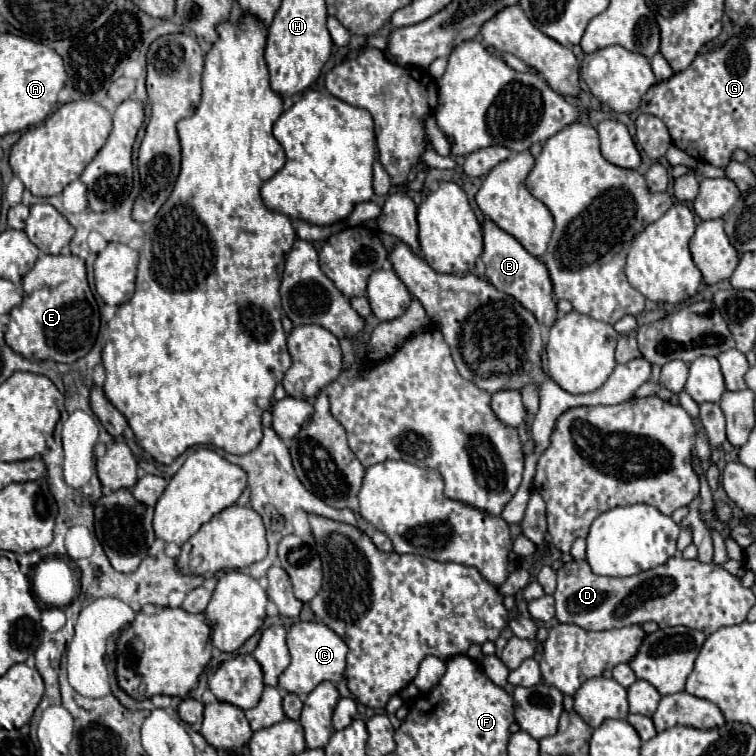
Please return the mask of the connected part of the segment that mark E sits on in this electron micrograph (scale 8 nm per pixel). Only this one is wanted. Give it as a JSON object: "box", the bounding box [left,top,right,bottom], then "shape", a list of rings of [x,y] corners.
{"box":[6,255,100,363],"shape":[[[40,255],[34,269],[28,275],[24,275],[22,287],[24,287],[24,301],[10,311],[10,323],[6,325],[6,343],[18,355],[22,355],[26,359],[34,359],[34,361],[52,359],[56,363],[74,363],[74,361],[82,359],[84,355],[88,355],[88,351],[92,349],[96,335],[98,335],[100,317],[98,317],[96,299],[88,287],[84,259],[80,259],[76,255],[68,255],[68,257]]]}

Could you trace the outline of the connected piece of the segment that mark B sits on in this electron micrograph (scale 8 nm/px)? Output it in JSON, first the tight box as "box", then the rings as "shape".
{"box":[480,221,558,327],"shape":[[[486,221],[482,231],[484,231],[484,251],[482,251],[480,259],[486,265],[488,281],[496,289],[518,299],[528,311],[532,311],[536,315],[536,319],[540,323],[544,323],[546,327],[552,327],[554,319],[558,315],[558,307],[556,307],[554,289],[550,283],[550,275],[546,271],[546,265],[538,257],[530,255],[512,235],[508,235],[500,227],[496,227],[492,221]]]}

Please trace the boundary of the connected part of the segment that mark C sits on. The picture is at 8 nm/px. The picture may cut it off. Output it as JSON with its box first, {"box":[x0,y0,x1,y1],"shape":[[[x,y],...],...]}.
{"box":[278,621,348,697],"shape":[[[298,621],[290,627],[290,631],[286,635],[286,643],[288,643],[292,659],[290,659],[290,665],[286,667],[286,671],[280,675],[280,683],[278,683],[280,689],[304,697],[314,687],[318,687],[318,683],[324,683],[324,681],[338,683],[342,679],[344,669],[346,669],[348,647],[346,647],[344,639],[338,637],[326,625],[320,625],[314,621]]]}

